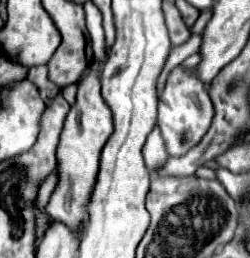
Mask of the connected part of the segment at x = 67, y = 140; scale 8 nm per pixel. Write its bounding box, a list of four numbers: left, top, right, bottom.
[46,63,114,233]

